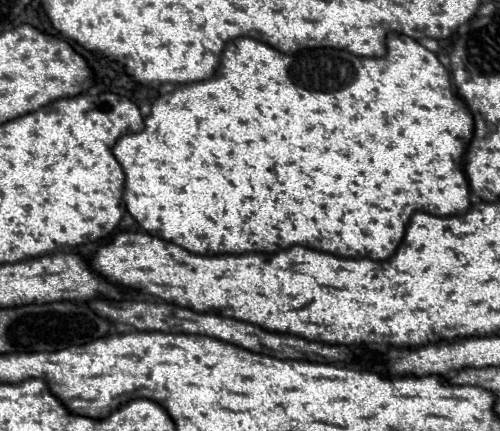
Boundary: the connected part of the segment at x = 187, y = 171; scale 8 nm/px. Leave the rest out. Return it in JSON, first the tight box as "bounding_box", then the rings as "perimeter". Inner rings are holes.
{"bounding_box":[112,32,472,260],"perimeter":[[[390,32],[388,34],[388,50],[382,58],[362,58],[362,56],[352,56],[344,50],[334,50],[334,48],[318,48],[318,50],[302,50],[296,54],[282,54],[278,50],[274,50],[272,46],[254,40],[254,38],[234,38],[226,44],[224,52],[222,52],[222,60],[218,70],[214,72],[214,78],[202,80],[202,82],[192,82],[192,84],[182,84],[178,86],[174,92],[160,96],[154,104],[152,104],[152,112],[150,116],[144,120],[144,130],[142,132],[132,132],[132,134],[124,134],[120,136],[120,140],[114,144],[112,152],[116,156],[116,160],[120,162],[124,174],[126,174],[126,182],[124,182],[124,204],[126,210],[132,214],[132,218],[152,236],[160,236],[162,240],[174,242],[182,248],[186,248],[188,252],[194,254],[202,254],[202,256],[210,256],[210,254],[244,254],[244,252],[276,252],[276,250],[284,250],[290,246],[306,246],[312,250],[320,250],[320,252],[328,252],[334,256],[342,256],[342,258],[372,258],[372,260],[388,260],[398,244],[404,238],[406,232],[406,224],[410,220],[410,216],[418,210],[434,214],[434,216],[458,216],[468,212],[470,208],[470,188],[468,188],[468,180],[466,174],[462,170],[462,156],[466,152],[468,140],[472,138],[472,114],[468,112],[466,104],[454,94],[452,90],[452,82],[450,82],[450,74],[448,70],[440,64],[440,60],[436,58],[436,54],[432,54],[428,48],[424,48],[422,44],[418,44],[414,38],[398,34],[398,32]]]}

